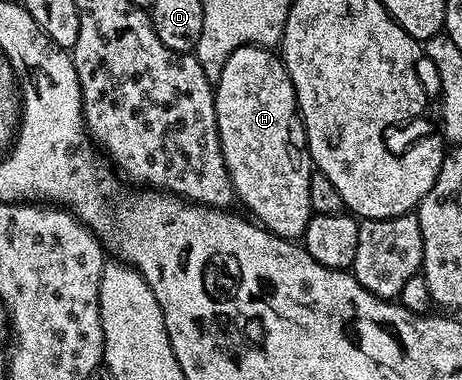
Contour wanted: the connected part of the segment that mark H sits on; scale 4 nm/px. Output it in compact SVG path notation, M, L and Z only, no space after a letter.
M239 47L227 59L227 63L223 63L213 98L223 159L236 200L242 201L250 209L248 212L275 236L304 238L307 223L314 216L311 207L311 175L315 172L315 166L309 146L305 143L305 125L297 111L297 96L280 56L269 47Z

